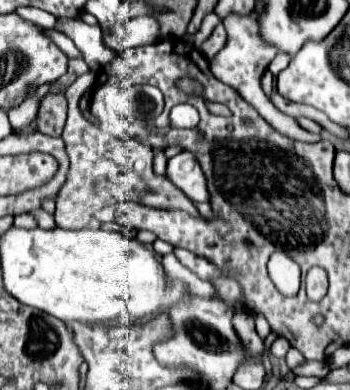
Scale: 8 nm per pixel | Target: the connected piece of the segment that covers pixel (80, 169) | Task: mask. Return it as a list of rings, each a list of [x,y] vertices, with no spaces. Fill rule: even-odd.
[[[87,71],[77,77],[65,97],[69,103],[69,117],[63,129],[61,139],[65,141],[65,151],[69,157],[69,173],[65,185],[55,195],[55,223],[63,229],[83,229],[89,225],[93,215],[107,205],[123,203],[123,201],[137,201],[141,205],[157,207],[157,209],[185,209],[197,215],[197,209],[187,199],[183,191],[173,187],[167,177],[157,177],[153,173],[153,149],[135,141],[135,139],[117,139],[109,133],[103,133],[97,125],[89,123],[83,113],[79,111],[81,95],[93,85],[95,73]]]

